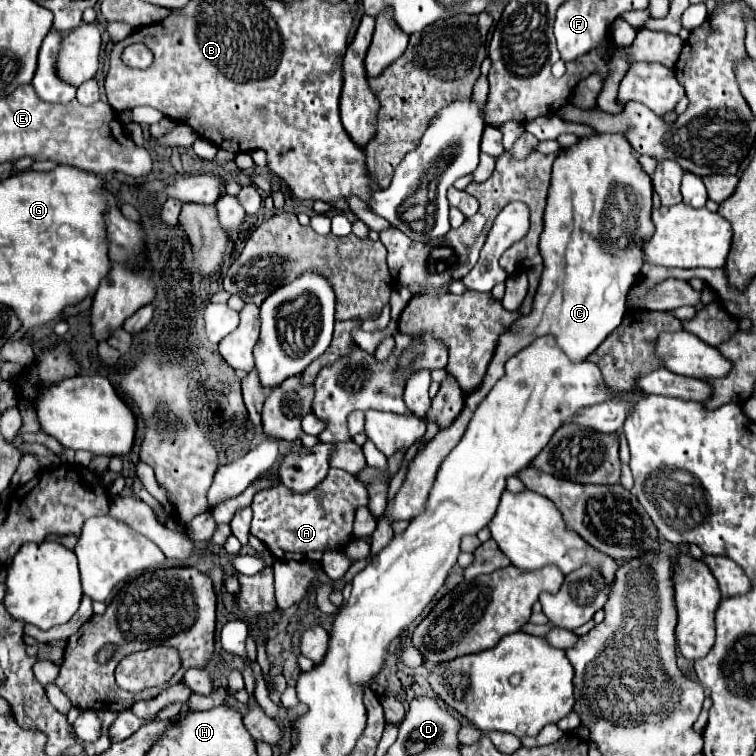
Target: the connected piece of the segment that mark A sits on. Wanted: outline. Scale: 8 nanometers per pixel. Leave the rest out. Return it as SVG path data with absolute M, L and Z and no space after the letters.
M330 468L326 480L316 490L292 494L283 484L256 492L252 500L252 534L266 544L276 560L320 562L324 548L342 548L352 536L356 506L368 504L368 492L352 474Z

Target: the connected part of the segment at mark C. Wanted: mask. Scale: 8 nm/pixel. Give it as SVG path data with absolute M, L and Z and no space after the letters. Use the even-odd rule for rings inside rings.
M594 132L592 136L580 136L574 146L562 148L558 152L558 158L554 160L552 184L550 184L548 204L546 204L546 214L544 214L544 230L540 234L540 254L544 258L544 272L542 272L542 280L532 302L532 310L528 316L520 316L520 320L516 320L498 338L494 356L488 364L482 384L472 394L466 396L464 408L456 416L456 420L448 428L438 432L408 464L408 472L402 482L402 488L398 490L394 500L388 502L386 512L384 512L390 518L390 524L398 520L410 522L418 514L424 512L426 500L428 500L428 494L430 494L430 488L434 484L440 464L450 454L450 450L460 442L474 410L478 408L478 402L486 398L486 394L504 374L504 364L508 358L512 358L518 350L530 346L540 336L554 336L560 348L564 350L564 354L572 362L578 364L578 362L584 362L614 328L618 328L618 324L622 322L628 310L626 308L628 290L634 286L634 280L638 278L638 272L642 266L642 240L654 232L650 212L652 212L652 180L642 168L642 164L638 162L636 152L630 148L626 134Z

